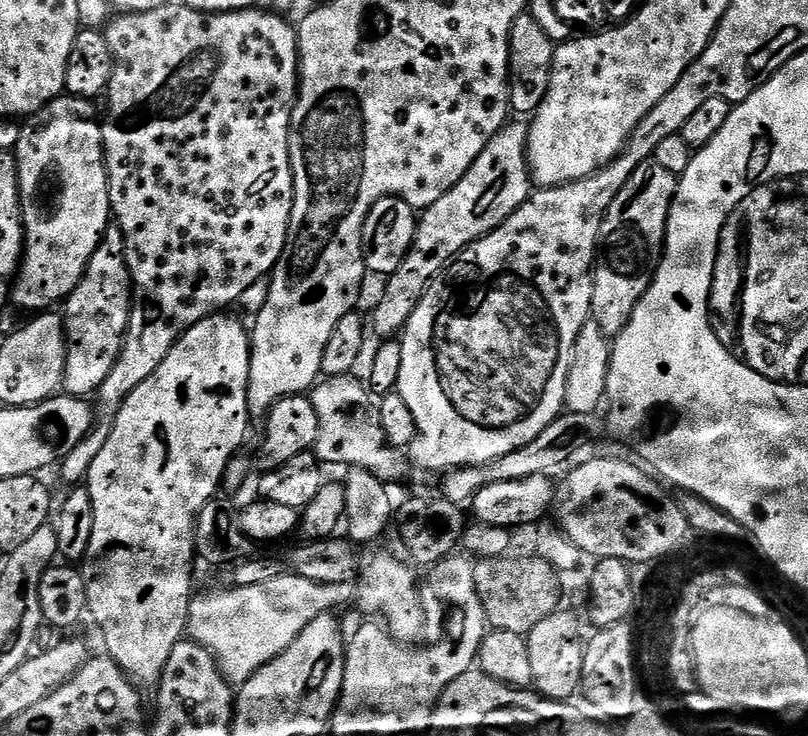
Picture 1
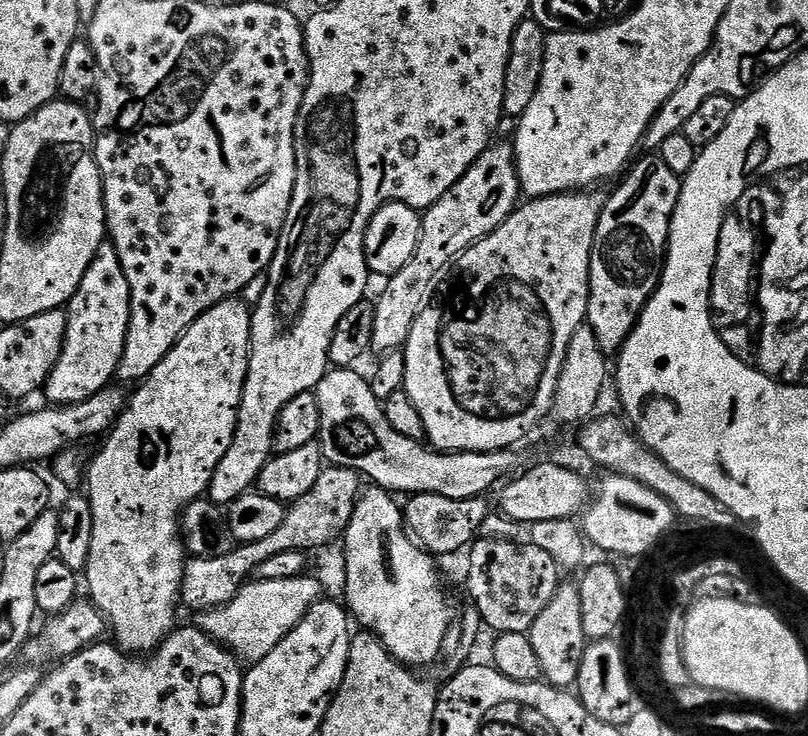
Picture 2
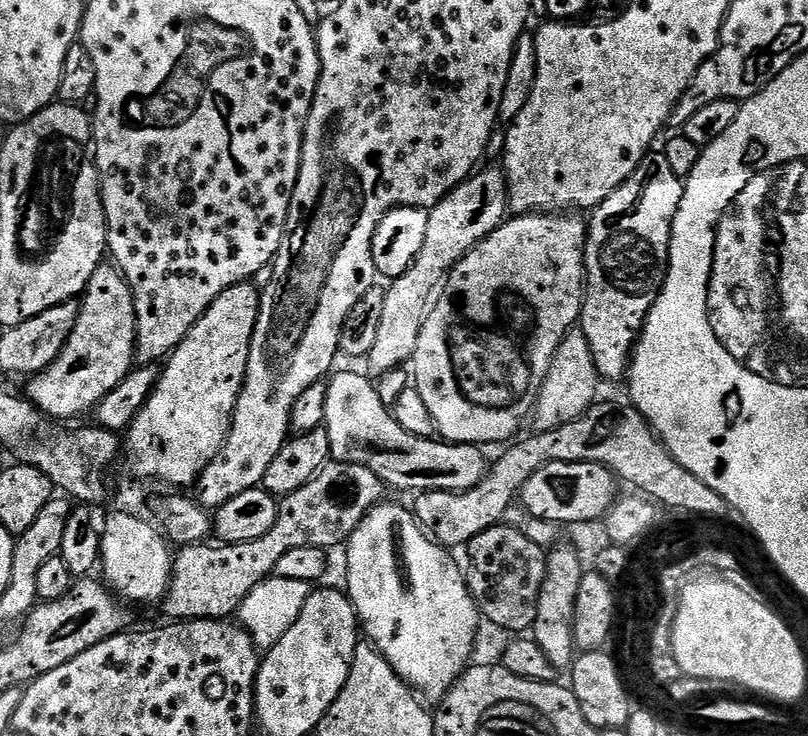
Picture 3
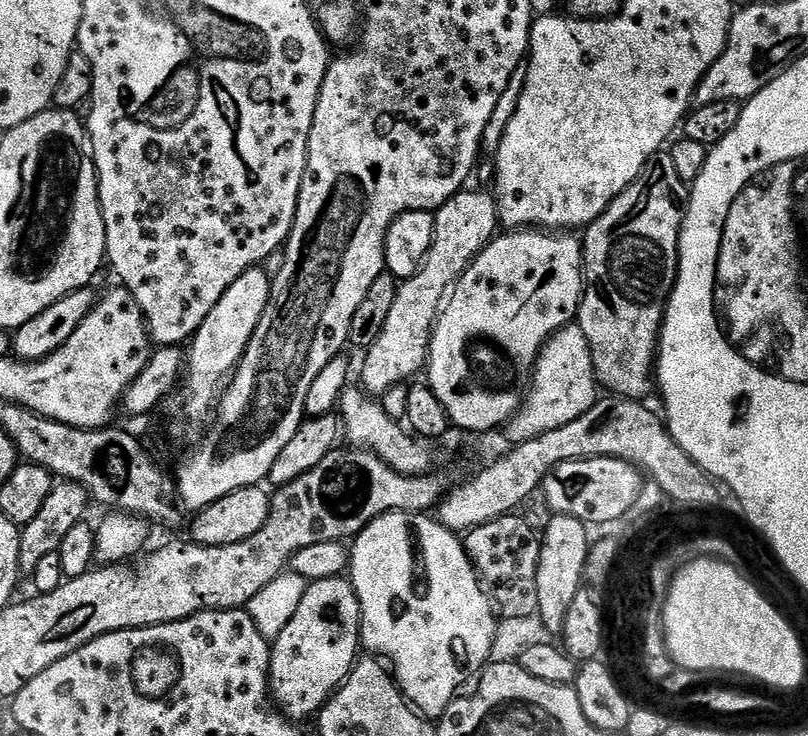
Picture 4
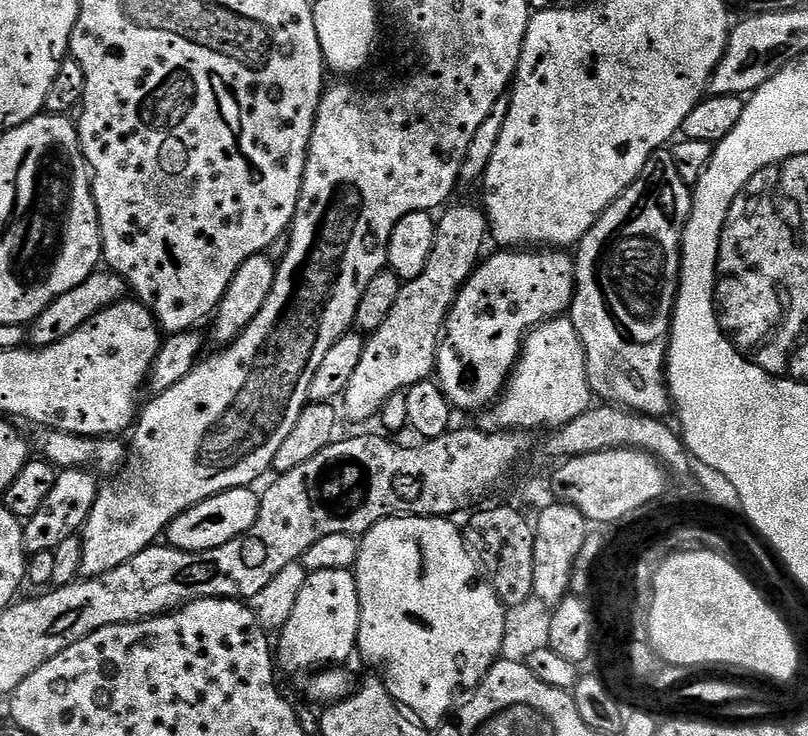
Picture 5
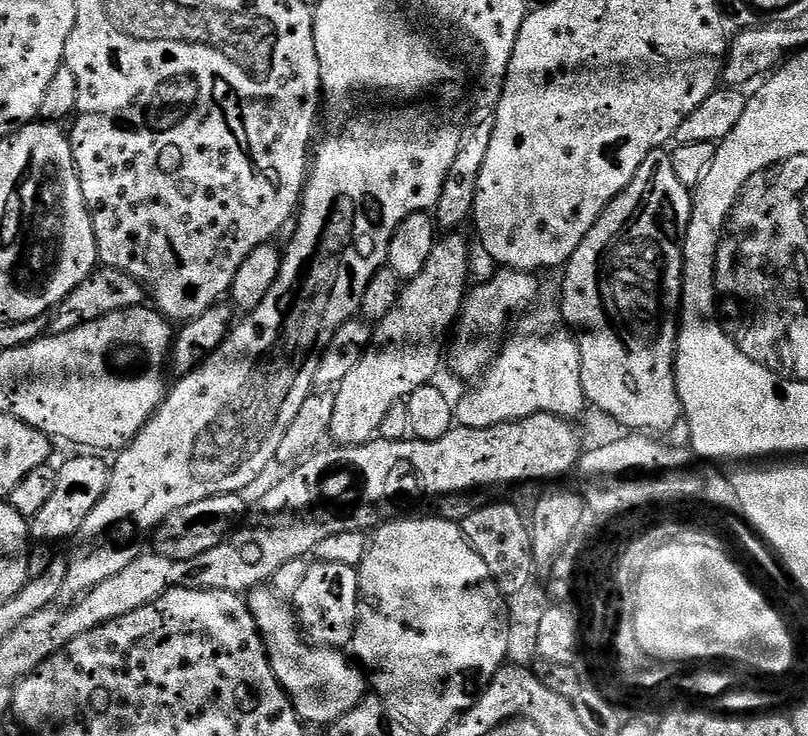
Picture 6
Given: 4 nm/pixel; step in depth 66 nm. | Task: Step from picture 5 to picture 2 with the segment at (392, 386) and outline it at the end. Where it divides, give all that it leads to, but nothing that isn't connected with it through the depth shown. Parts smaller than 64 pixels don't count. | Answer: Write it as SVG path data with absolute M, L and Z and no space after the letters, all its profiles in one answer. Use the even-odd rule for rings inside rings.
M511 143L489 144L488 149L472 163L472 168L466 170L464 177L423 213L418 250L414 250L414 258L410 258L410 262L406 262L398 274L387 277L385 284L388 285L381 290L380 297L375 297L373 353L383 354L403 349L408 343L414 322L422 310L432 303L438 291L436 279L445 275L446 269L457 256L504 223L505 218L516 211L521 196L515 147Z

